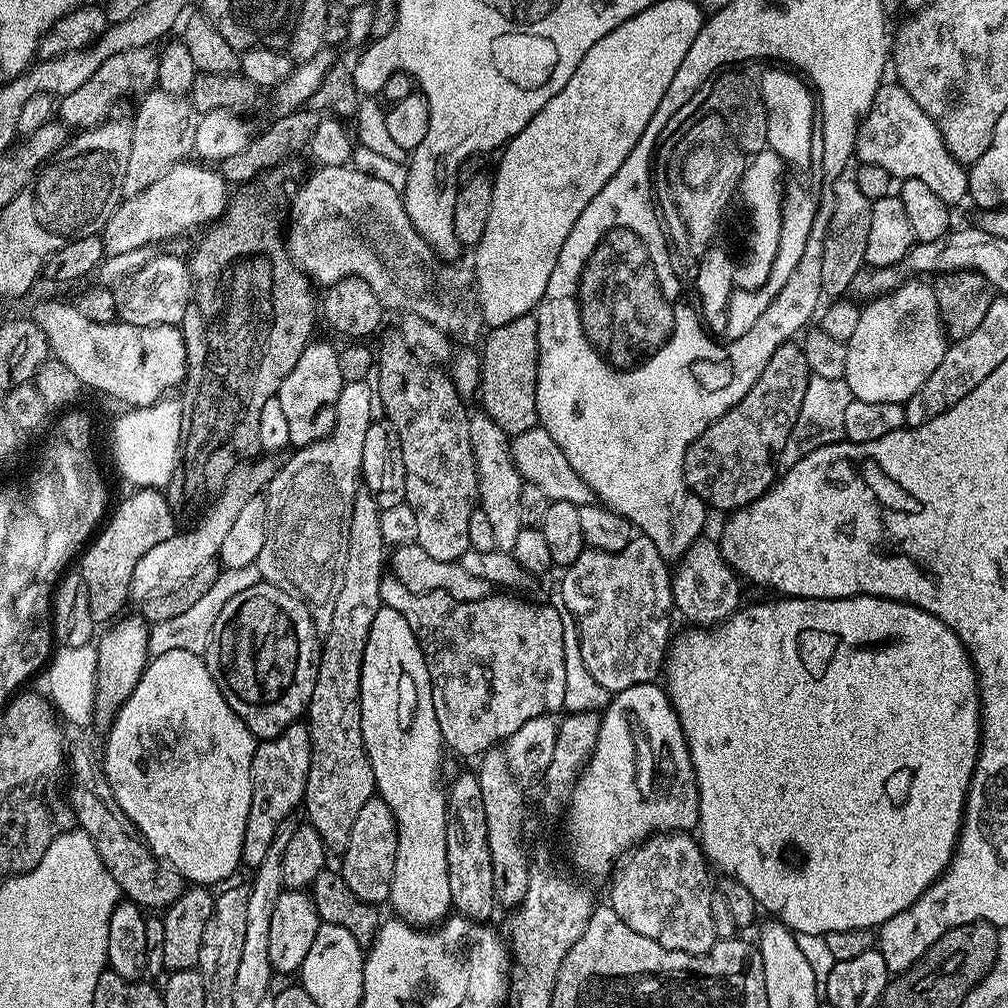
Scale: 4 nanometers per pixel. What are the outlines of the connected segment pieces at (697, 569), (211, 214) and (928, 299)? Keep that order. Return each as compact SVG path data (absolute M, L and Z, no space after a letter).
M715 539L695 540L681 560L675 561L672 577L672 603L692 626L715 626L723 624L741 607L741 577L726 562L719 543Z
M192 163L174 165L158 182L121 201L118 209L109 217L106 231L101 235L107 255L156 246L156 243L174 238L192 226L207 225L223 215L230 196L226 179L219 171L208 169L211 167L207 165Z
M920 278L901 281L894 291L877 296L861 307L857 329L846 341L846 374L844 379L850 386L853 399L866 402L894 402L901 404L910 399L930 378L945 357L948 345L947 332L941 322L941 312L935 287Z

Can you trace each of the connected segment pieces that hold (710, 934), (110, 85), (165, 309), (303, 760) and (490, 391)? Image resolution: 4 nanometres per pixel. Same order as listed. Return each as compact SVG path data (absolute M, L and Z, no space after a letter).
M686 832L655 833L630 850L613 869L610 879L609 905L632 930L658 942L664 949L678 950L697 956L708 953L718 939L711 917L714 884L710 882L710 866L699 841Z
M155 47L135 48L126 50L122 54L114 54L78 90L62 97L58 104L58 116L61 121L85 120L85 125L91 126L97 122L103 122L109 119L112 107L119 102L123 96L128 96L132 91L136 94L153 91L156 88L156 79L158 78L158 52Z
M156 254L146 262L146 266L139 268L119 285L116 315L123 323L134 326L180 326L185 323L192 303L192 272L187 263L176 256Z
M297 722L286 726L282 734L257 743L254 762L250 766L250 818L246 818L246 834L242 838L242 861L255 870L270 851L270 842L283 820L293 815L292 811L301 807L306 790L306 778L310 774L312 742L308 725Z
M529 314L522 318L514 318L514 322L506 322L506 326L488 328L483 337L484 352L480 357L480 396L479 407L509 438L522 434L526 430L537 427L540 415L536 405L536 383L538 382L538 322L535 315Z

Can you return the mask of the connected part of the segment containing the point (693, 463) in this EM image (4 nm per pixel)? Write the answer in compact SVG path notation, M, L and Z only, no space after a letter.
M796 342L778 346L778 350L774 350L774 358L766 362L766 370L762 370L758 382L750 386L746 398L726 410L722 418L712 423L689 446L684 459L686 486L702 503L707 504L709 509L716 511L717 508L718 511L724 512L723 514L731 514L737 508L747 508L776 483L782 446L786 446L786 438L790 438L790 430L798 418L798 410L802 406L809 379L810 373L803 347Z

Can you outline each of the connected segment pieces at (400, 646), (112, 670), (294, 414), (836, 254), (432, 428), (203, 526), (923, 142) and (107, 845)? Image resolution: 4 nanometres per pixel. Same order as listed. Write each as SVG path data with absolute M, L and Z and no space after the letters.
M382 606L378 614L374 614L374 624L370 626L362 658L360 717L362 742L370 758L370 770L374 770L375 795L386 802L396 819L398 850L388 900L396 911L393 913L410 925L439 925L453 911L450 874L446 866L448 805L445 789L440 789L440 751L445 751L446 745L440 739L438 718L434 714L430 674L426 670L424 655L414 638L414 630L410 630L410 622L406 622L406 618L398 614L398 610Z
M124 614L115 622L109 623L99 633L95 641L96 661L98 670L96 671L96 710L94 713L95 723L101 726L111 724L116 712L130 698L134 686L142 678L144 668L148 665L150 651L148 652L148 631L150 625L143 615L128 616Z
M310 342L302 350L298 362L294 362L294 370L286 374L274 399L282 406L282 415L286 418L289 445L305 448L334 430L338 394L342 394L346 383L342 370L338 370L339 357L337 345Z
M841 178L834 186L834 206L830 214L822 246L822 286L821 293L828 298L840 298L851 289L854 278L865 267L866 242L870 242L870 210L872 201L858 190L855 179Z
M399 331L392 333L380 344L380 352L374 356L374 392L384 408L383 415L398 430L398 442L402 446L402 466L406 466L406 494L404 503L414 510L418 522L416 543L438 558L438 562L459 561L468 552L466 526L470 526L470 514L478 506L478 474L474 462L474 450L470 446L469 409L464 409L465 401L452 383L451 375L439 367L420 359L406 346Z
M256 458L236 468L230 474L228 485L220 491L220 495L212 501L207 511L199 517L201 520L189 532L177 531L170 538L166 538L166 542L158 542L154 550L146 550L146 554L138 558L138 566L134 566L132 579L133 601L144 602L150 596L158 596L161 592L182 587L186 582L190 582L190 578L194 578L194 574L198 574L198 570L202 570L219 557L222 541L226 538L230 526L234 524L234 518L238 518L242 506L246 506L252 496L261 495L278 471L277 461L264 459Z
M899 82L881 83L876 92L876 100L872 108L860 121L860 129L856 135L855 159L862 164L882 166L897 181L921 180L942 198L942 202L955 206L960 199L968 196L968 168L957 162L946 150L946 142L942 142L942 134L938 126L906 94Z
M84 748L71 749L70 752L70 772L72 768L72 804L70 800L70 812L76 815L75 823L83 832L90 834L90 838L94 842L94 846L98 850L98 856L102 858L102 862L106 866L106 870L110 870L110 874L114 878L114 882L118 882L121 893L131 903L139 904L144 910L167 910L179 896L184 892L186 881L180 873L174 871L170 865L163 863L153 856L152 851L145 844L136 827L130 822L130 818L126 818L126 814L122 810L122 806L118 806L118 802L114 798L114 794L110 790L108 781L104 779L101 769L92 765L92 756Z

